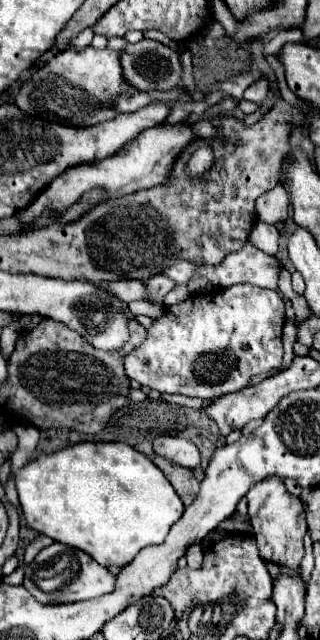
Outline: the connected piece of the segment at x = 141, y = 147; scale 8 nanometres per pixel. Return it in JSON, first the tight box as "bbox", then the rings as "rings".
{"bbox":[18,124,194,226],"rings":[[[178,124],[178,126],[154,126],[148,128],[144,132],[138,134],[136,140],[130,142],[130,148],[106,160],[100,162],[92,162],[92,164],[80,164],[68,172],[64,172],[60,178],[52,180],[52,184],[48,184],[48,188],[44,188],[44,192],[40,192],[40,196],[34,200],[32,206],[28,206],[24,212],[18,214],[18,218],[22,220],[24,226],[30,226],[34,216],[40,216],[42,210],[46,206],[54,206],[58,214],[62,214],[62,210],[66,210],[70,204],[74,204],[84,192],[92,190],[92,188],[104,188],[108,190],[108,198],[116,198],[116,196],[124,196],[124,194],[132,194],[138,192],[142,188],[152,188],[160,182],[164,182],[170,174],[172,162],[174,158],[182,152],[182,148],[194,138],[190,126],[186,124]]]}

